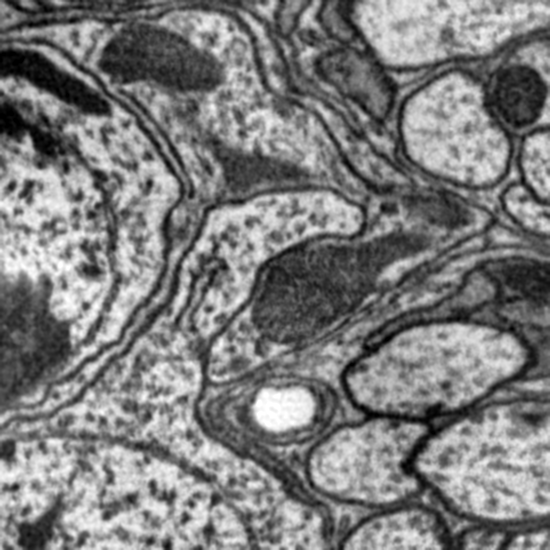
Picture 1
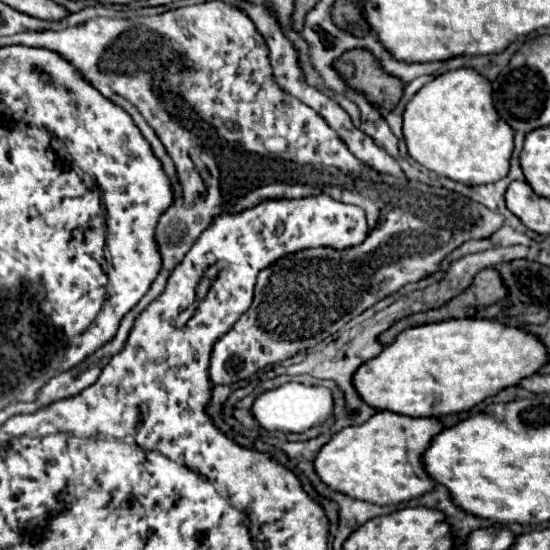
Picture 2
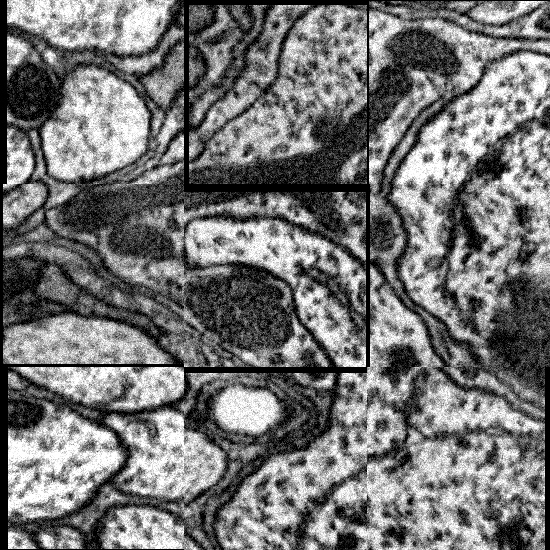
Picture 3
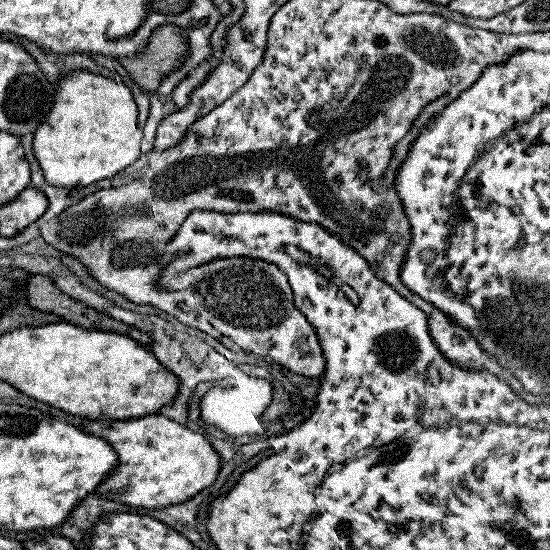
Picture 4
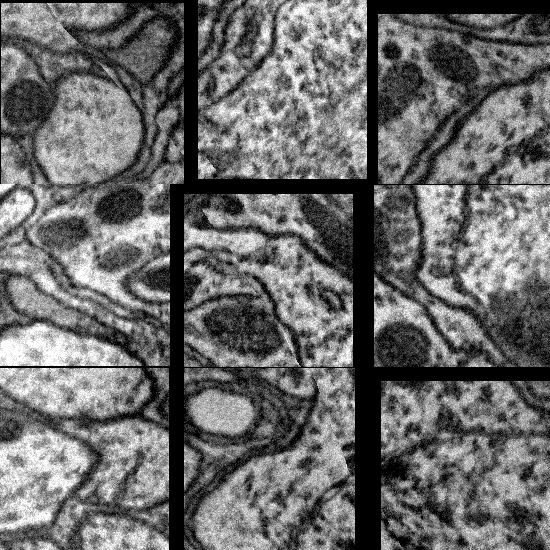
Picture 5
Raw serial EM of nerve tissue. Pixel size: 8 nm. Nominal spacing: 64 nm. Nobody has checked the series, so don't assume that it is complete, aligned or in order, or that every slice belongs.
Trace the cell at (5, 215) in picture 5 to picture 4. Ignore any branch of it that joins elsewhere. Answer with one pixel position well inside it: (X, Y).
(28, 207)

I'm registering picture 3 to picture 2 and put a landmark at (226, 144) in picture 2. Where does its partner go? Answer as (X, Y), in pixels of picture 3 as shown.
(329, 149)

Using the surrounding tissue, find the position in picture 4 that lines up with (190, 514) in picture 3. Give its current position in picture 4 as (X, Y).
(194, 517)

